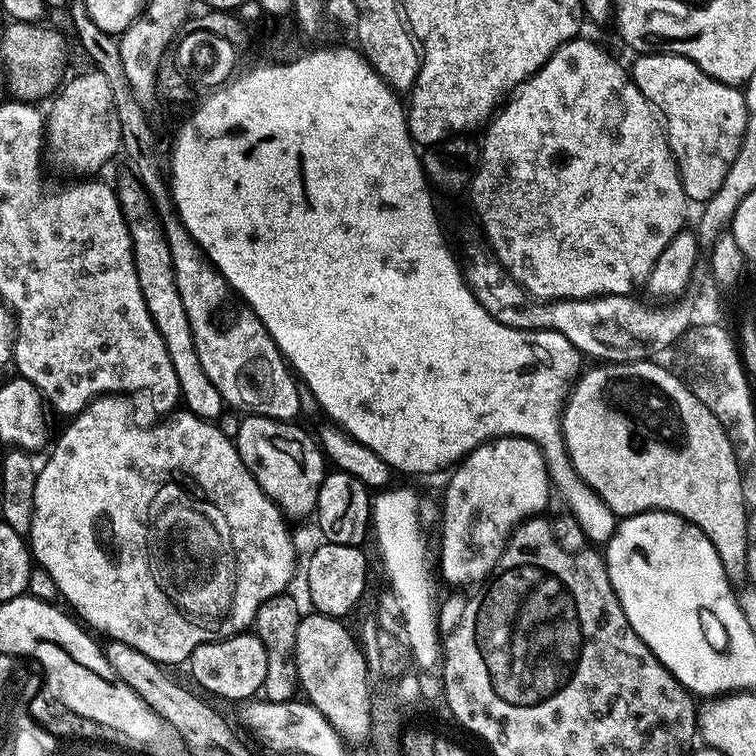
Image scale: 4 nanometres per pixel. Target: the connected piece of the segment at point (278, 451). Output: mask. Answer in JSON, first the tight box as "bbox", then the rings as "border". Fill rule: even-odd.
{"bbox":[234,415,326,517],"border":[[[245,415],[238,426],[238,434],[234,441],[238,454],[250,470],[252,477],[258,482],[258,486],[269,498],[279,506],[285,517],[308,516],[316,511],[318,502],[318,490],[322,486],[326,475],[326,457],[314,436],[311,436],[304,428],[299,428],[299,423],[271,420],[269,417]]]}

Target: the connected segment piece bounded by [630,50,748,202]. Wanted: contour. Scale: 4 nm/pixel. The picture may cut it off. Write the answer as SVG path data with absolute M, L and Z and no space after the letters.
M659 50L637 56L640 57L630 64L630 75L638 90L642 90L642 94L646 94L646 98L656 107L666 125L668 144L672 147L672 157L676 159L689 201L706 201L714 194L714 190L718 190L718 186L722 186L722 178L726 178L726 170L730 170L730 162L734 162L742 146L748 117L744 93L739 87L715 80L684 56L673 56L671 52Z

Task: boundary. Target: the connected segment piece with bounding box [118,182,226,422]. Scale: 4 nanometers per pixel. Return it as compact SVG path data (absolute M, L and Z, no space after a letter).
M136 182L119 185L118 195L120 209L132 239L132 253L138 270L138 286L142 286L142 298L146 298L146 310L150 310L150 318L154 318L154 326L158 334L162 334L162 342L166 342L166 354L170 354L174 374L178 374L179 399L184 400L183 407L199 420L219 421L220 417L225 415L226 403L218 388L206 376L205 370L202 370L198 360L194 334L191 333L190 321L186 316L185 307L182 306L181 295L178 294L178 285L175 282L170 246L167 244L149 197Z

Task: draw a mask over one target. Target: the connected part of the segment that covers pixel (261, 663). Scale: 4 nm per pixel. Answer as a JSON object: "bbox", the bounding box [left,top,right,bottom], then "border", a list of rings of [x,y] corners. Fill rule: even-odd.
{"bbox":[186,634,266,702],"border":[[[255,634],[231,636],[225,640],[215,640],[209,644],[200,644],[198,650],[187,660],[186,668],[192,671],[192,676],[212,696],[221,696],[224,700],[240,700],[247,702],[257,695],[264,687],[266,678],[266,646]]]}

